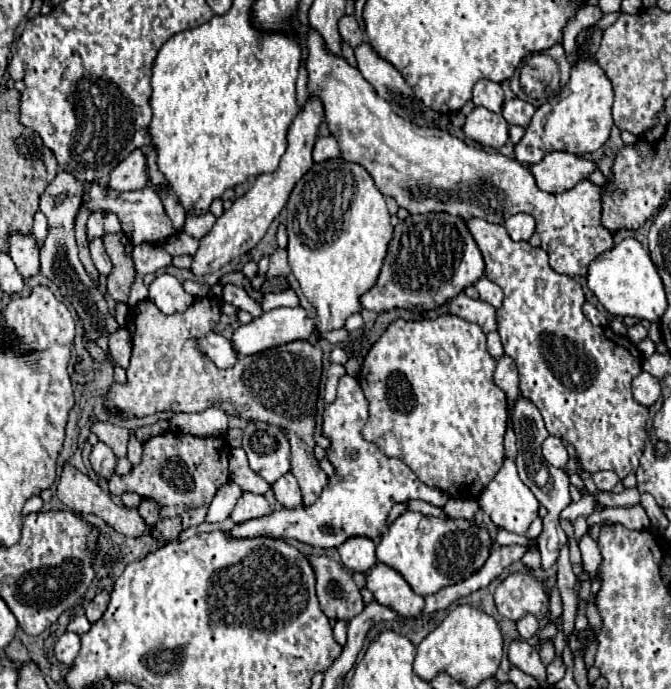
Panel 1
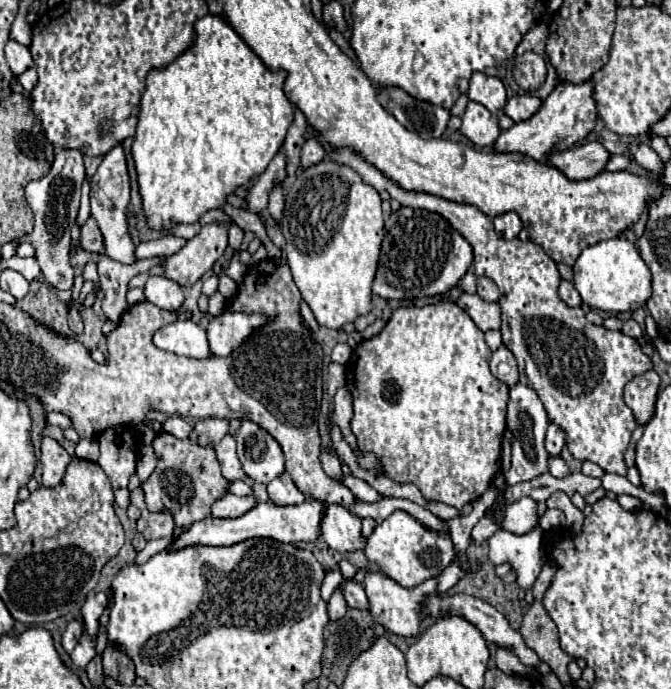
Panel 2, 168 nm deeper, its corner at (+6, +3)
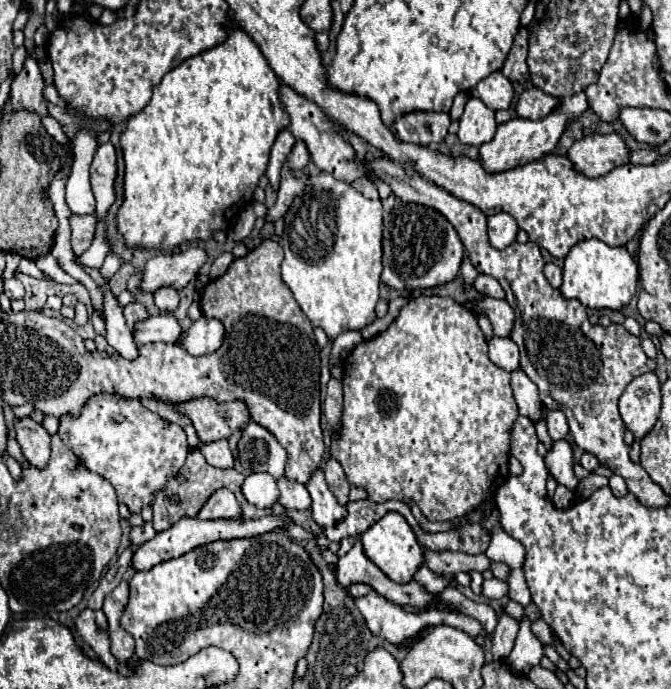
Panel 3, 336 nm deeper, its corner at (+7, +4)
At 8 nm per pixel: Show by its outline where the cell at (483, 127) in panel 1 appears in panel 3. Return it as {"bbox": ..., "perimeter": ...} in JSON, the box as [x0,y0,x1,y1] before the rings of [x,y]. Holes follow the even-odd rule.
{"bbox":[458,98,498,146],"perimeter":[[[470,98],[460,118],[458,138],[462,144],[480,146],[494,138],[496,126],[498,124],[494,120],[494,110],[490,110],[482,100]]]}

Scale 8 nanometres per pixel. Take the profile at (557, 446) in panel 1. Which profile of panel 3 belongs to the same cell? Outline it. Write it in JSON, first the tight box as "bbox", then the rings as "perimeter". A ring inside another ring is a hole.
{"bbox":[546,410,568,442],"perimeter":[[[558,410],[554,412],[548,412],[546,414],[546,426],[548,426],[548,432],[550,432],[550,438],[556,442],[556,440],[562,440],[566,434],[568,434],[568,422],[566,422],[566,416]]]}

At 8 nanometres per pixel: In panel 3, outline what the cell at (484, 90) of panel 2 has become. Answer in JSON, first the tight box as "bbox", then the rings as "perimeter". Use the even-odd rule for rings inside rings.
{"bbox":[470,72,514,110],"perimeter":[[[492,72],[488,78],[480,80],[470,94],[480,98],[492,110],[506,110],[514,98],[512,82],[502,72]]]}

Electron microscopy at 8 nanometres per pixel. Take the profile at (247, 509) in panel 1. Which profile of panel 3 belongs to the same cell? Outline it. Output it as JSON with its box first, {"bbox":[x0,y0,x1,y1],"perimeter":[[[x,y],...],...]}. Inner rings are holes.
{"bbox":[198,488,240,520],"perimeter":[[[226,488],[216,490],[204,508],[198,512],[198,518],[202,520],[216,520],[216,518],[240,518],[240,504],[232,492]]]}

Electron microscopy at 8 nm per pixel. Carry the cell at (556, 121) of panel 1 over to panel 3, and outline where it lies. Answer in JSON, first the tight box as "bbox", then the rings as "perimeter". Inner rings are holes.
{"bbox":[480,94,588,172],"perimeter":[[[574,94],[570,98],[562,98],[558,108],[552,110],[548,116],[544,116],[542,120],[524,120],[524,118],[512,118],[510,122],[504,122],[498,126],[496,136],[480,146],[480,158],[482,164],[488,172],[502,172],[502,170],[510,170],[534,160],[540,160],[548,154],[554,152],[558,140],[562,138],[562,134],[566,132],[566,128],[584,112],[588,110],[588,102],[586,102],[586,94]]]}

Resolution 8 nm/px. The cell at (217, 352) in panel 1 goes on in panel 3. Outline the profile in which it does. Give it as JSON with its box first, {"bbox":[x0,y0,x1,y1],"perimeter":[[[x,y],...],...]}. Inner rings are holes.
{"bbox":[134,314,184,344],"perimeter":[[[158,314],[144,322],[136,322],[134,330],[136,344],[148,344],[148,342],[176,344],[180,336],[184,336],[184,330],[172,314]]]}

